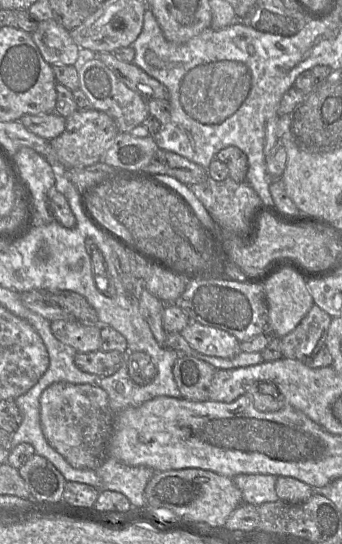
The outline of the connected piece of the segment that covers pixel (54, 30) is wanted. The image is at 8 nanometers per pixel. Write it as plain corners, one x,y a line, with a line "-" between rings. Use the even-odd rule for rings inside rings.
54,19
40,21
31,37
50,65
78,65
84,57
84,52
75,44
69,31

